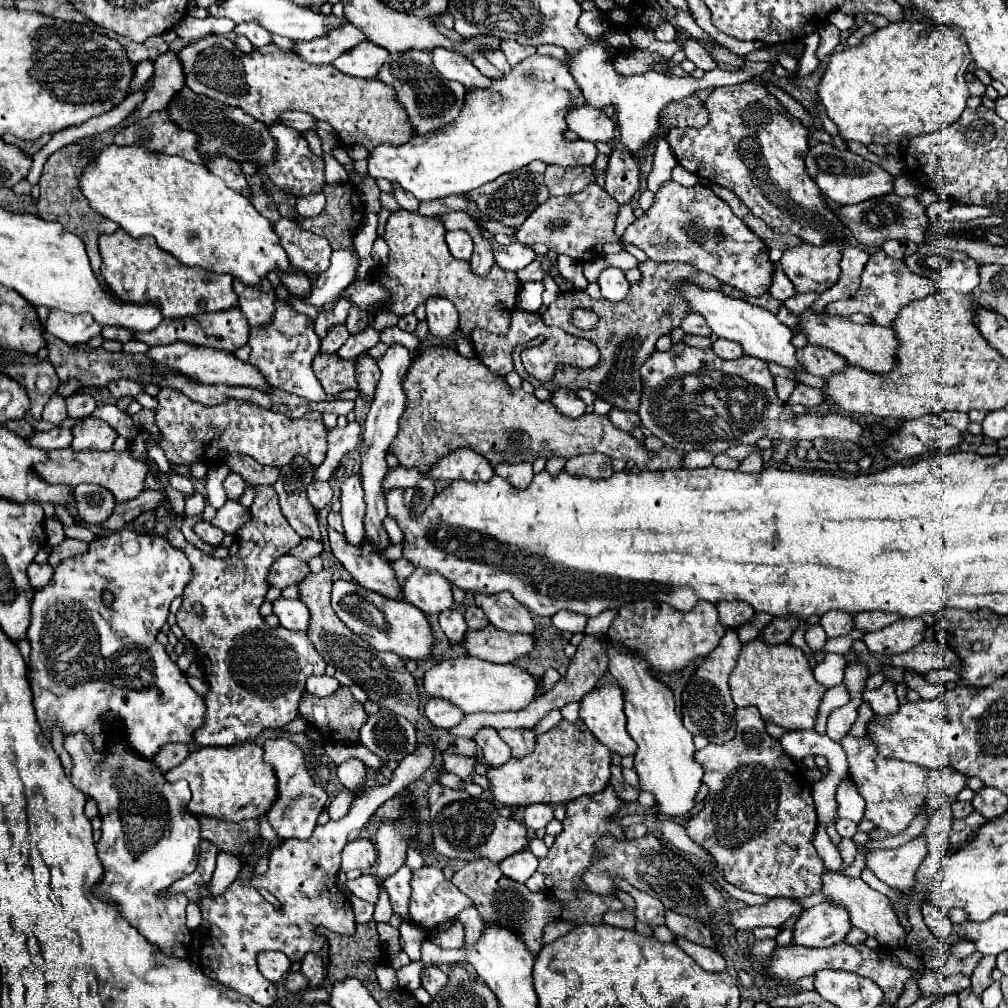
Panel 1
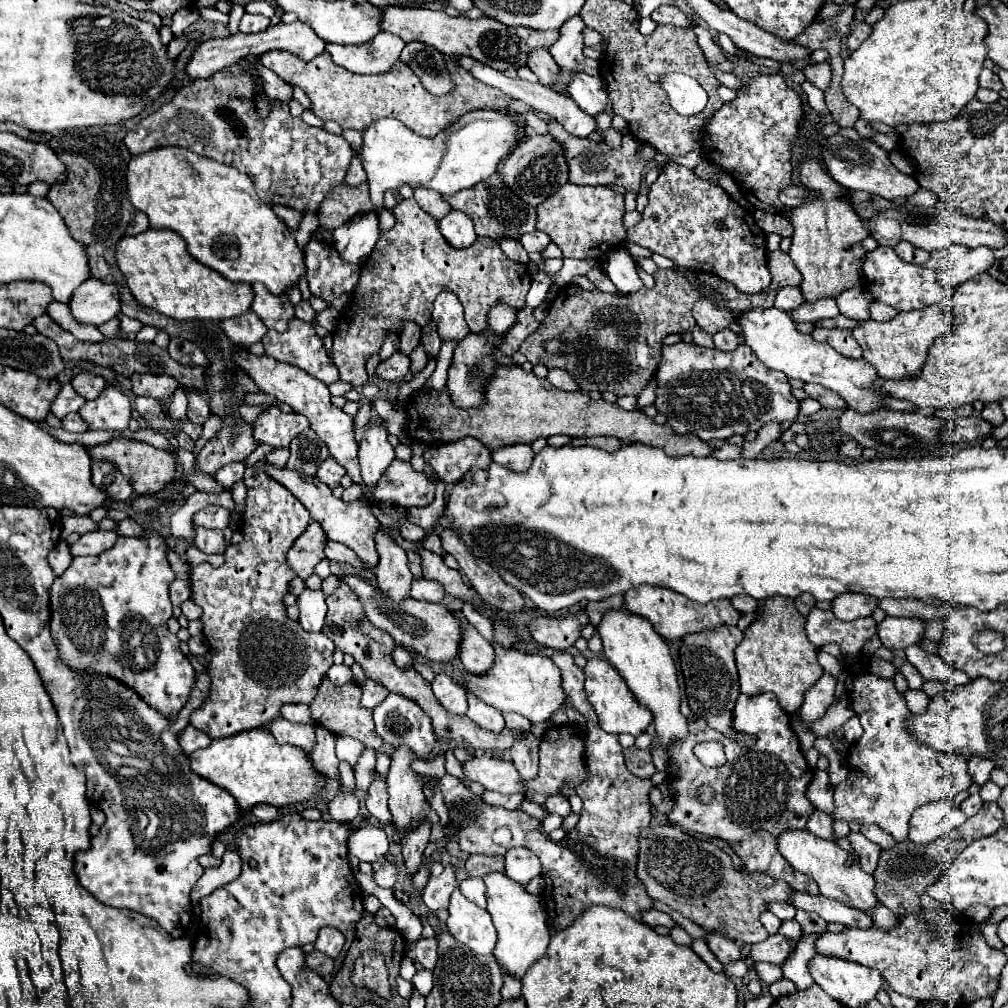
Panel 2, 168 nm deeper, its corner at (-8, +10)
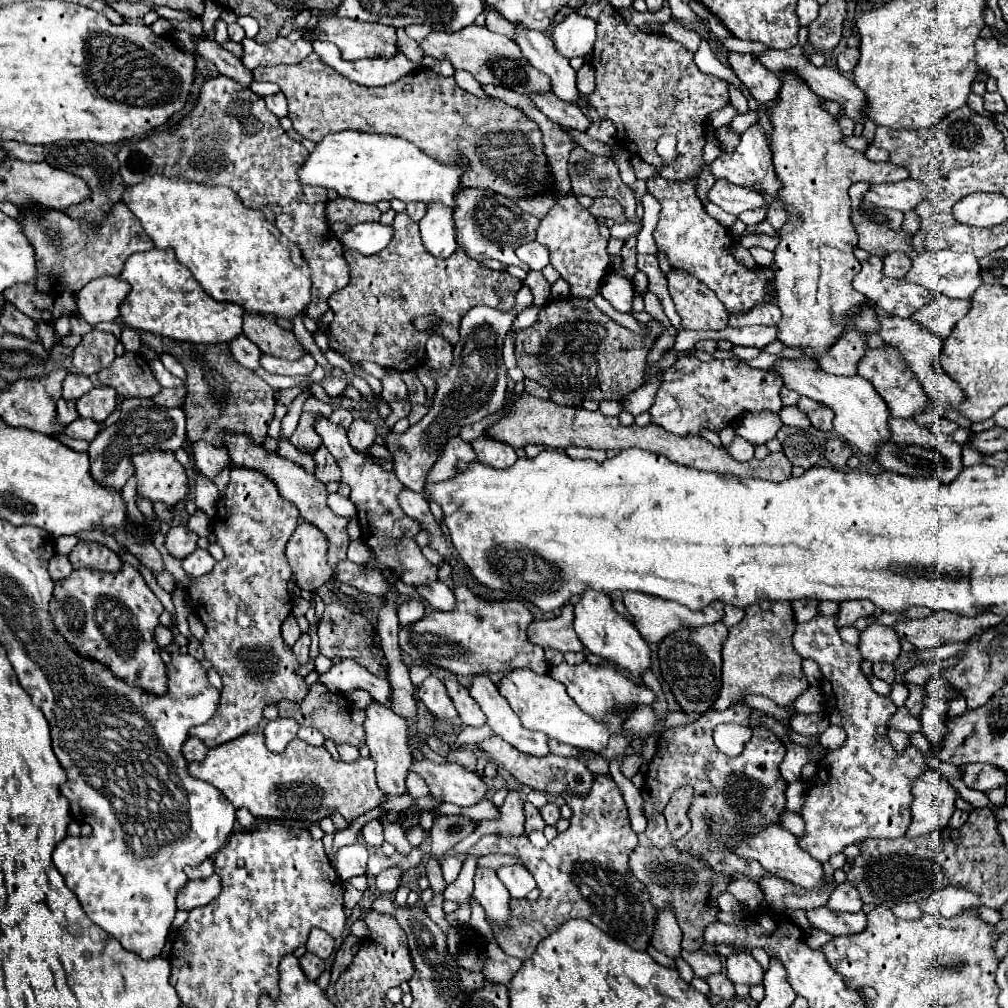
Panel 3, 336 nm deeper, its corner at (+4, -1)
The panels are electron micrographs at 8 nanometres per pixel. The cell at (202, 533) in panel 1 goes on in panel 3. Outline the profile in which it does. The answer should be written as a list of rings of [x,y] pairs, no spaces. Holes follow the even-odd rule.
[[[195,549],[187,559],[183,559],[183,569],[189,577],[201,577],[215,565],[215,559],[207,549]]]

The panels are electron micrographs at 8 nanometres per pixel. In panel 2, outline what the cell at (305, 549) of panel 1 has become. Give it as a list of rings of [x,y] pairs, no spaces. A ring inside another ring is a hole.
[[[329,538],[325,540],[325,556],[329,560],[335,560],[335,562],[347,562],[355,568],[367,568],[367,566],[363,566],[363,562],[355,556],[355,552],[351,548],[347,548],[343,544],[337,544],[335,540],[329,540]]]

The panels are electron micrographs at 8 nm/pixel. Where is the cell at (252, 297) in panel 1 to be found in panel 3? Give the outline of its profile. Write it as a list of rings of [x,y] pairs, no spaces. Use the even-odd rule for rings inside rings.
[[[245,315],[243,319],[243,335],[249,337],[265,355],[297,361],[307,353],[307,349],[297,341],[295,333],[281,329],[275,321],[261,315]]]

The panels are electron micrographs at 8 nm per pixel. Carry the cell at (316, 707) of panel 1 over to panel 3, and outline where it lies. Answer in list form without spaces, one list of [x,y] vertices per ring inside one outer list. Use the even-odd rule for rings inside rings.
[[[319,681],[313,687],[309,687],[309,693],[303,701],[299,701],[299,703],[279,701],[277,709],[279,709],[279,717],[293,717],[299,725],[315,727],[325,735],[325,739],[331,739],[335,745],[341,745],[341,743],[349,743],[349,745],[355,745],[355,747],[363,745],[363,725],[353,723],[347,697],[335,695],[333,691],[323,687],[323,683],[319,683]]]

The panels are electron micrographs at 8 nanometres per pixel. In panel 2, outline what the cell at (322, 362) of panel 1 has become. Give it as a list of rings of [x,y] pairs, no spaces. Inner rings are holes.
[[[415,198],[399,202],[395,208],[391,208],[391,212],[393,212],[397,222],[389,232],[381,234],[375,250],[367,258],[365,266],[361,266],[361,278],[359,278],[357,290],[353,294],[353,304],[349,306],[345,316],[339,320],[337,334],[333,334],[331,360],[337,366],[341,380],[353,384],[355,388],[367,384],[369,376],[367,376],[367,368],[363,368],[365,360],[371,354],[379,352],[387,330],[399,330],[403,320],[415,320],[419,326],[425,326],[429,316],[431,316],[429,312],[433,308],[433,300],[439,292],[451,290],[451,292],[457,294],[457,298],[461,300],[461,304],[465,308],[465,320],[469,324],[471,332],[477,334],[477,332],[485,330],[485,318],[489,316],[489,312],[495,304],[507,304],[509,308],[519,310],[519,308],[525,306],[525,296],[531,288],[531,274],[527,272],[527,266],[519,264],[519,262],[513,264],[501,252],[496,240],[488,237],[478,237],[469,248],[453,248],[441,236],[439,222],[433,216],[429,216],[427,212],[423,212],[415,204]]]

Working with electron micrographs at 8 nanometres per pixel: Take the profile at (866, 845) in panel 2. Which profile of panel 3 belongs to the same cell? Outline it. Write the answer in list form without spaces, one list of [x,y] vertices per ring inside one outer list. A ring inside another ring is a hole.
[[[848,882],[842,883],[835,889],[835,893],[829,899],[829,907],[831,909],[839,909],[839,911],[853,911],[857,913],[863,907],[863,901],[859,899],[857,889]]]

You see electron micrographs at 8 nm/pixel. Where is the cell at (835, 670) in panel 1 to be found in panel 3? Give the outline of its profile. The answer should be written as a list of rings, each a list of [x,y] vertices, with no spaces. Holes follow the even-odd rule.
[[[809,687],[807,691],[803,691],[795,701],[793,701],[793,709],[797,713],[819,713],[823,709],[823,693],[819,687]]]

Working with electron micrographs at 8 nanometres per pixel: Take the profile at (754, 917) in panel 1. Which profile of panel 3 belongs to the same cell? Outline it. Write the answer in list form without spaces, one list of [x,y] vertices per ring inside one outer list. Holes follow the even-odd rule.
[[[819,907],[807,911],[807,919],[815,929],[827,931],[831,935],[853,935],[861,933],[867,927],[867,915],[863,911],[843,913],[843,911],[831,911],[829,907]]]

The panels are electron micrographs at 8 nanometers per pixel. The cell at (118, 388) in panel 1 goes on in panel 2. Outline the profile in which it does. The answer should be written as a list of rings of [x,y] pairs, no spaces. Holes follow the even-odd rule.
[[[133,374],[131,384],[135,396],[149,396],[163,400],[169,400],[169,396],[179,388],[177,380],[173,380],[171,376],[155,376],[155,374]]]

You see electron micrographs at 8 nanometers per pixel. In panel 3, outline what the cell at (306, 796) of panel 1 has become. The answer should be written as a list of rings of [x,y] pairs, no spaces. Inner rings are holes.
[[[277,717],[277,719],[269,721],[263,731],[267,749],[273,753],[281,753],[287,747],[287,743],[297,737],[297,729],[299,729],[299,725],[295,723],[295,719]]]

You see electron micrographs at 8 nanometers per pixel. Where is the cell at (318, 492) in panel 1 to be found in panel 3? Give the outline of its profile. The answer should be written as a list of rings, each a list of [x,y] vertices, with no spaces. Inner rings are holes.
[[[321,445],[315,451],[315,461],[317,461],[317,479],[323,479],[323,483],[331,483],[331,481],[339,481],[341,479],[341,471],[337,467],[337,461],[333,459],[333,455],[327,451],[325,445]]]

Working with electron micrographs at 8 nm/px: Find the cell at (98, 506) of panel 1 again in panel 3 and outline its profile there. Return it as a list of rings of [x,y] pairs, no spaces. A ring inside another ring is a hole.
[[[123,399],[119,405],[121,417],[115,425],[105,427],[91,443],[89,457],[91,457],[91,475],[95,481],[99,481],[105,487],[115,487],[121,491],[121,487],[127,483],[127,479],[135,473],[135,467],[131,463],[131,455],[143,453],[147,449],[171,449],[177,451],[183,447],[187,439],[185,431],[185,413],[183,409],[167,409],[159,407],[153,399]]]

